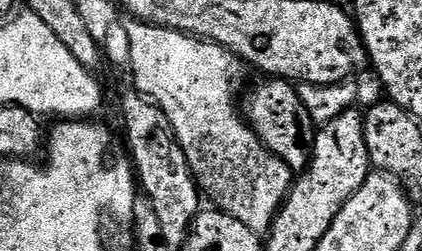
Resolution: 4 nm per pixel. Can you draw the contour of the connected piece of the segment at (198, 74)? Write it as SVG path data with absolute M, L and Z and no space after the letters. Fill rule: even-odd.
M137 20L131 21L129 27L132 52L128 70L134 73L133 89L156 100L158 107L166 113L190 170L194 173L194 179L204 191L205 197L209 201L211 198L214 201L211 203L217 209L240 220L240 224L248 227L253 234L265 235L271 221L277 218L278 211L286 201L296 174L258 139L250 123L240 113L239 103L238 106L234 103L234 85L241 80L244 71L242 59L220 44L193 38L191 34L179 30L160 28Z

